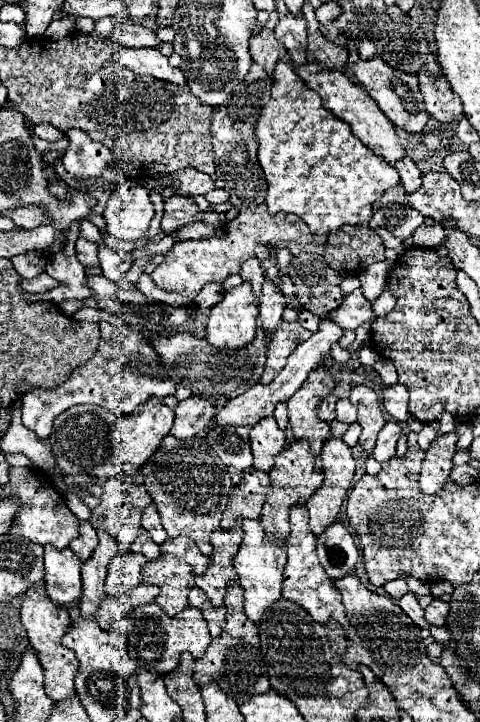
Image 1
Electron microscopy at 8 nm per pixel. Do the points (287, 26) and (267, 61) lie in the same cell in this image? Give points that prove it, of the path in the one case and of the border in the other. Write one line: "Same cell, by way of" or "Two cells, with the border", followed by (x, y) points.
Two cells, with the border (280, 17), (274, 33), (276, 33), (278, 41), (284, 45), (287, 57)

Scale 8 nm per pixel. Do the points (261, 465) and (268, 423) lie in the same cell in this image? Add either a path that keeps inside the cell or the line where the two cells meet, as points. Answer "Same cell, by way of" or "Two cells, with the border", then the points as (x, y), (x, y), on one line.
Same cell, by way of (269, 445)

